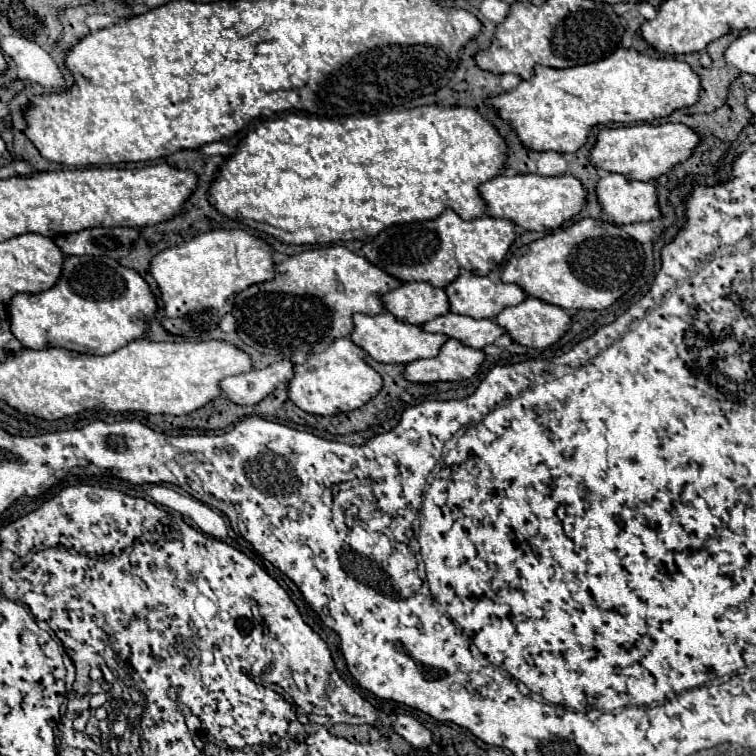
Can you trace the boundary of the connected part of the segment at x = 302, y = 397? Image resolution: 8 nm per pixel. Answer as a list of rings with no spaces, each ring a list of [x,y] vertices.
[[[349,338],[335,340],[325,352],[311,354],[303,364],[293,366],[293,378],[287,384],[289,398],[295,406],[309,414],[329,416],[361,408],[381,390],[381,376],[365,362],[365,352],[357,348]]]

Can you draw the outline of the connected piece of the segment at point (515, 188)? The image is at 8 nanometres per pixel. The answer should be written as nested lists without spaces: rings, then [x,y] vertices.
[[[504,168],[498,176],[479,184],[491,218],[511,220],[515,226],[531,232],[549,232],[569,222],[585,206],[585,188],[573,176],[539,176]]]

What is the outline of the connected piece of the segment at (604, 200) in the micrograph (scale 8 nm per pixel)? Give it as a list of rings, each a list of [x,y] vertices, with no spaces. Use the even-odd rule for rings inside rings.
[[[605,174],[599,178],[595,194],[603,214],[617,226],[659,218],[655,186],[649,182],[629,182],[621,174]]]

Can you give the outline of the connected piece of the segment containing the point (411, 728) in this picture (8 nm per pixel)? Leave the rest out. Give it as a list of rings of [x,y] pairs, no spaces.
[[[399,716],[393,724],[393,730],[403,736],[413,748],[427,748],[431,744],[431,732],[413,716]]]

